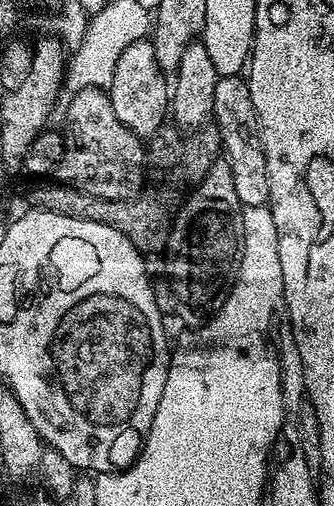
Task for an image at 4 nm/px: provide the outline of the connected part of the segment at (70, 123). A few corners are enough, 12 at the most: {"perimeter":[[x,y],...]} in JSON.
{"perimeter":[[100,87],[66,107],[56,179],[133,199],[148,151]]}

